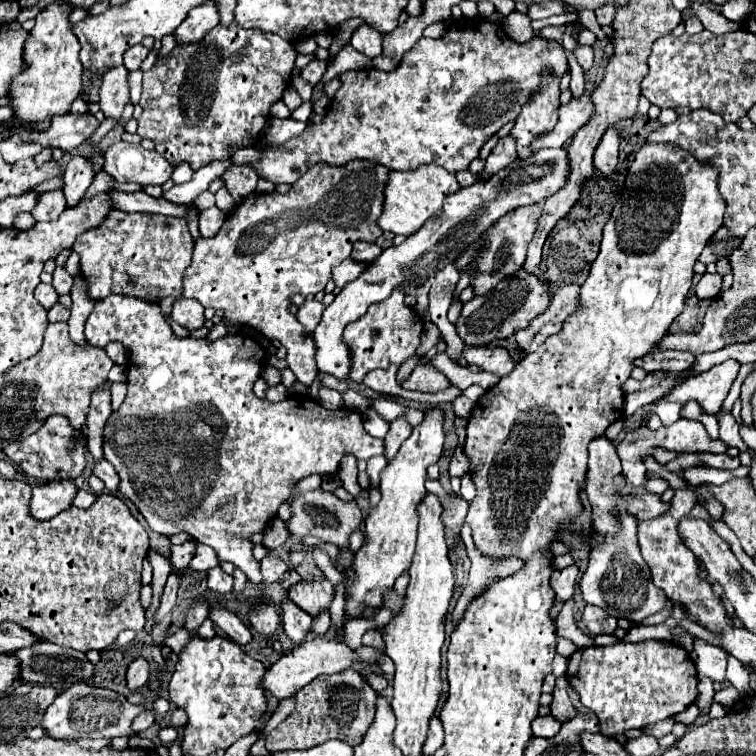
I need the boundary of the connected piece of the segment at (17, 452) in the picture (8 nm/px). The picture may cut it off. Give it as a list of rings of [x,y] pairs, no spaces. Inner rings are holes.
[[[61,415],[49,417],[43,427],[33,433],[29,439],[21,443],[11,443],[3,449],[9,461],[19,465],[29,477],[37,477],[43,481],[59,481],[59,479],[75,479],[85,469],[85,445],[87,437],[83,431],[73,431],[69,421]]]

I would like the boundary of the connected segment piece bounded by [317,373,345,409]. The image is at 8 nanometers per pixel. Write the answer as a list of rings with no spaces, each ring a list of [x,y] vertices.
[[[317,373],[317,381],[319,381],[319,397],[317,399],[319,399],[319,403],[323,407],[327,407],[327,409],[341,409],[341,407],[345,407],[341,395],[337,391],[333,391],[333,389],[329,389],[329,387],[323,385],[321,373]]]

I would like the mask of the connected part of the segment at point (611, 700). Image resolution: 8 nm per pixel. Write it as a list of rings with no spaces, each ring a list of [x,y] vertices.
[[[671,641],[577,649],[569,659],[567,681],[579,693],[583,707],[597,715],[601,733],[607,737],[675,717],[697,699],[695,663],[683,647]]]

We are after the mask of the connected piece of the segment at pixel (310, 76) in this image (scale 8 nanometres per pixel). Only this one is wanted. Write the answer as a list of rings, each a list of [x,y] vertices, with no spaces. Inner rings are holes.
[[[313,59],[305,69],[301,69],[301,77],[303,77],[305,81],[309,81],[311,85],[317,85],[317,83],[321,81],[325,69],[327,69],[327,61]]]

